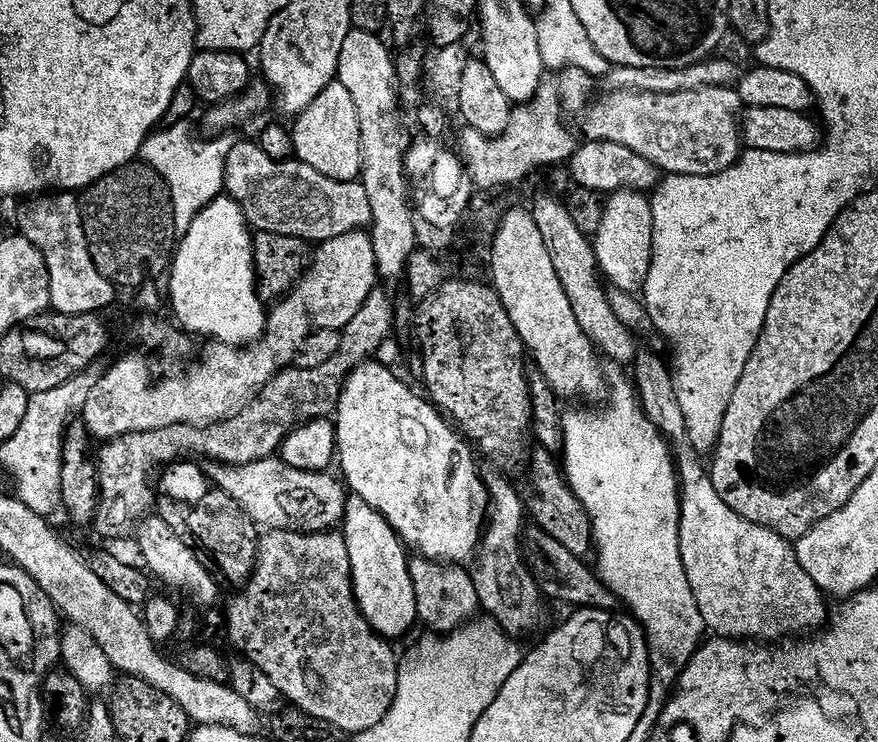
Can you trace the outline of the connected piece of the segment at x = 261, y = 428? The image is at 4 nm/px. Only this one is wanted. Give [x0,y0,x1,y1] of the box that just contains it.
[94,290,396,540]

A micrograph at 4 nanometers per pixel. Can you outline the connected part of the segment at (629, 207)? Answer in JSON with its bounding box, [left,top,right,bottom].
[594,189,654,293]

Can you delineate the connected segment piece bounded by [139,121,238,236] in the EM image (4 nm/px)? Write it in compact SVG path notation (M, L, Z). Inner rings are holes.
M184 121L155 131L143 143L139 155L139 159L162 174L168 184L175 208L175 228L180 236L188 233L197 214L224 192L226 161L238 143L230 134L218 134L208 138L212 140L204 140L197 136L192 126Z

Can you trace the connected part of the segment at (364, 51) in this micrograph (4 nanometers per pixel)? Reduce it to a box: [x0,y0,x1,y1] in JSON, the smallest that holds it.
[336,31,418,281]

